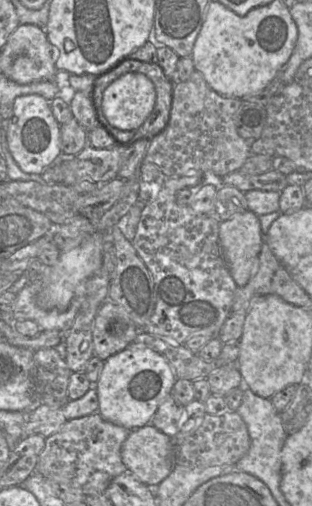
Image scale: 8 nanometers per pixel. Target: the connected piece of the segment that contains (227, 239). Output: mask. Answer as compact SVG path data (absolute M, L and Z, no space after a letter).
M247 210L219 224L222 257L238 287L245 286L258 269L262 247L259 218Z

